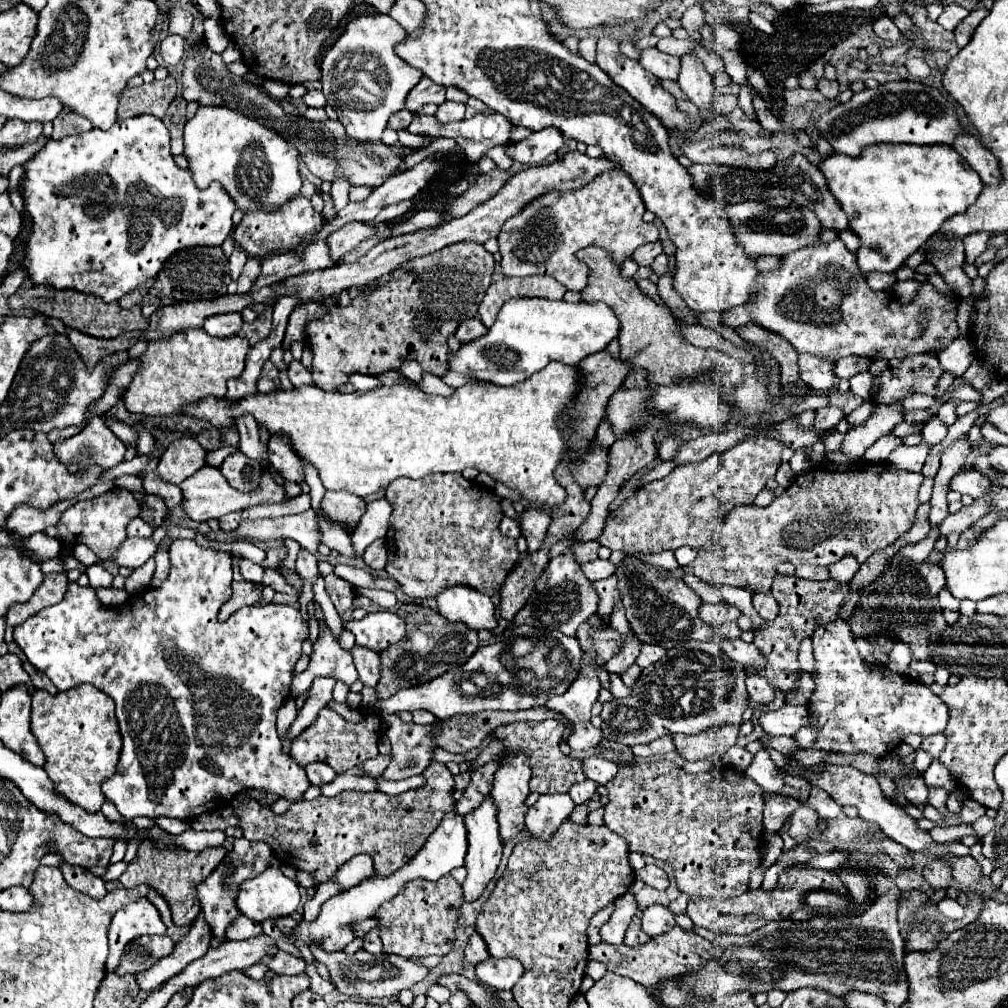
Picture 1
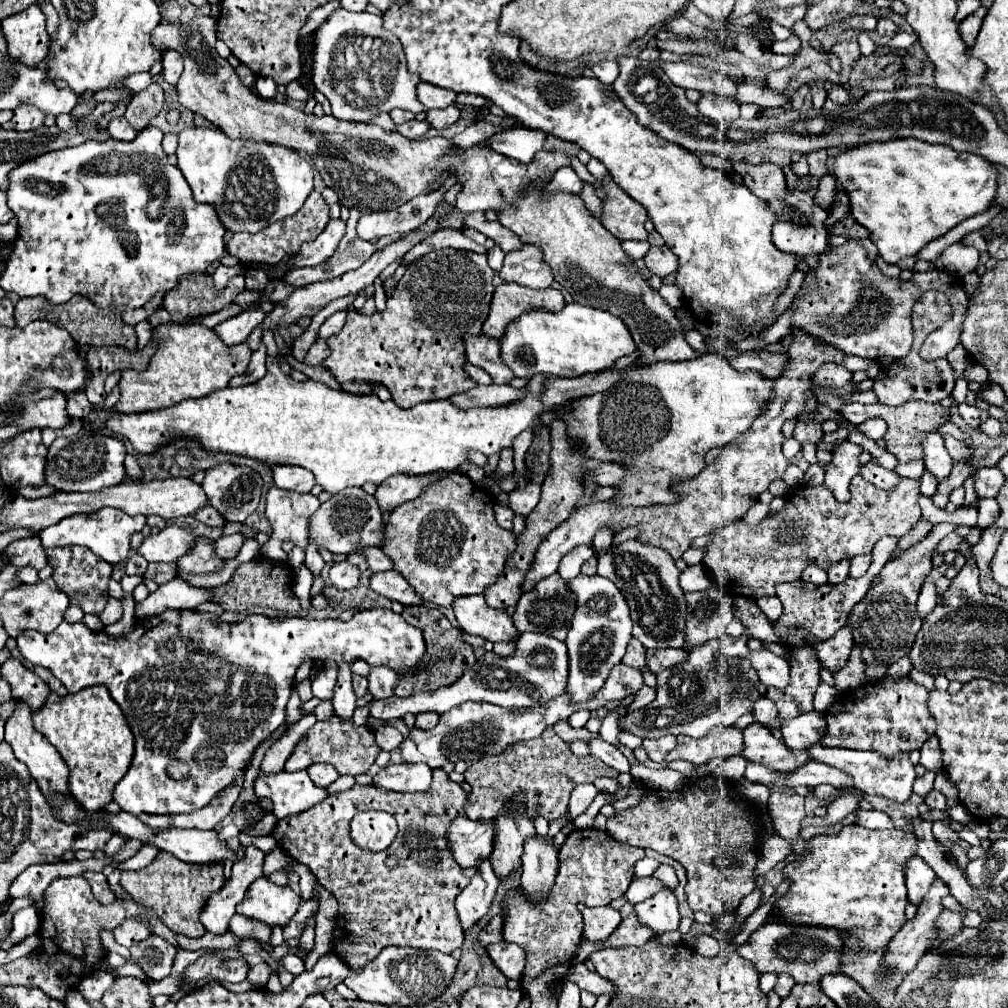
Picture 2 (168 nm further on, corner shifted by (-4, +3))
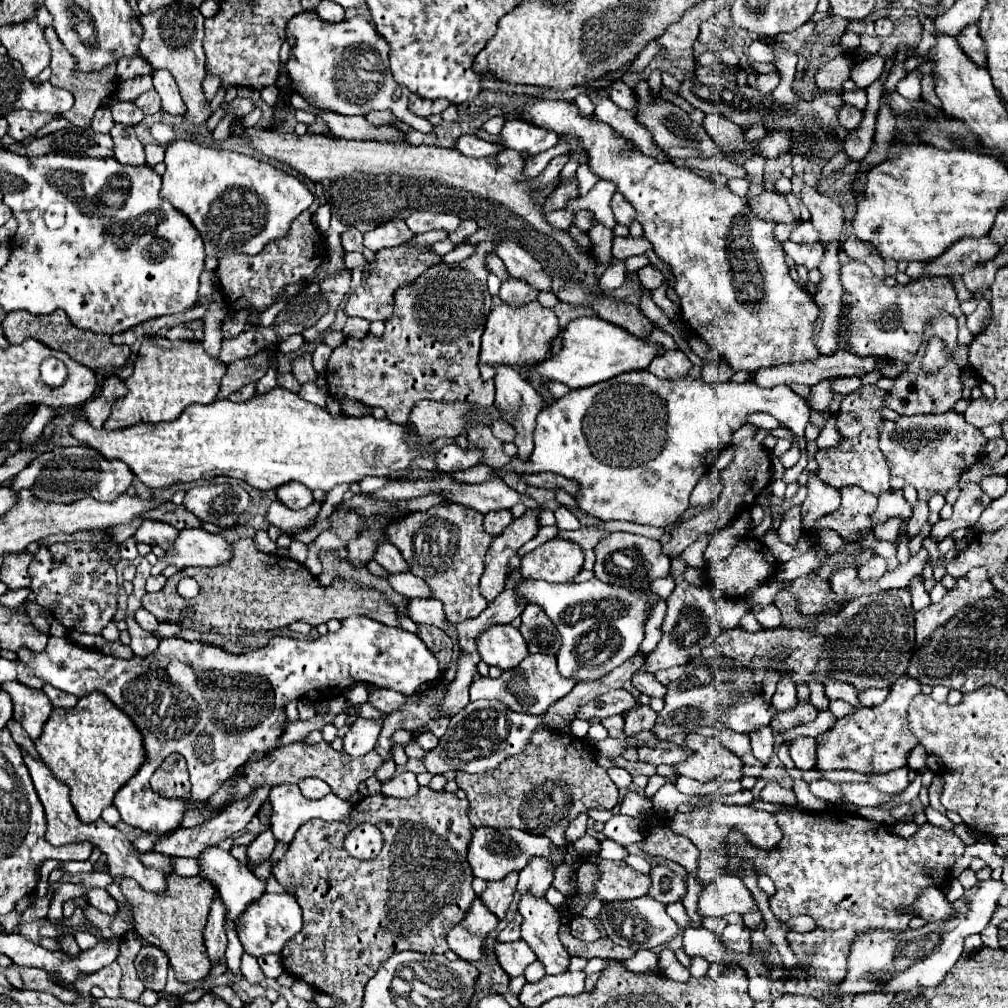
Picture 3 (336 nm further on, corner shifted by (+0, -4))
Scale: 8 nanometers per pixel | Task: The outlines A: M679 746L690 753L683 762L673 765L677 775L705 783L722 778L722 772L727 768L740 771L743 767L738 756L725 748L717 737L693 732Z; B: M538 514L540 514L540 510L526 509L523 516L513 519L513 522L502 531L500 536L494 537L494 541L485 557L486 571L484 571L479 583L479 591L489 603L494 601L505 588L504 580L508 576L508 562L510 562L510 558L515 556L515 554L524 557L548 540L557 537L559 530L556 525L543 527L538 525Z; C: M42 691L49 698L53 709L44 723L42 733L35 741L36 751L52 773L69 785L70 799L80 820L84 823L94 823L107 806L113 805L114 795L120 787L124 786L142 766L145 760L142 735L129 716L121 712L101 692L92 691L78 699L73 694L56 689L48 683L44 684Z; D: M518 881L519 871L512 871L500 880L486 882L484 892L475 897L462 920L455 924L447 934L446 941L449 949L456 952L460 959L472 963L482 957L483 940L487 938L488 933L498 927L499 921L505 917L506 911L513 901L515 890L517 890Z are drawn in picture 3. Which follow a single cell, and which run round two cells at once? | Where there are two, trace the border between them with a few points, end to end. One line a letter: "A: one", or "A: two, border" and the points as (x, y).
A: one
B: two, border (540, 527), (537, 533), (517, 550), (518, 553)
C: two, border (79, 699), (71, 707), (53, 708)
D: two, border (479, 896), (481, 901), (499, 920)

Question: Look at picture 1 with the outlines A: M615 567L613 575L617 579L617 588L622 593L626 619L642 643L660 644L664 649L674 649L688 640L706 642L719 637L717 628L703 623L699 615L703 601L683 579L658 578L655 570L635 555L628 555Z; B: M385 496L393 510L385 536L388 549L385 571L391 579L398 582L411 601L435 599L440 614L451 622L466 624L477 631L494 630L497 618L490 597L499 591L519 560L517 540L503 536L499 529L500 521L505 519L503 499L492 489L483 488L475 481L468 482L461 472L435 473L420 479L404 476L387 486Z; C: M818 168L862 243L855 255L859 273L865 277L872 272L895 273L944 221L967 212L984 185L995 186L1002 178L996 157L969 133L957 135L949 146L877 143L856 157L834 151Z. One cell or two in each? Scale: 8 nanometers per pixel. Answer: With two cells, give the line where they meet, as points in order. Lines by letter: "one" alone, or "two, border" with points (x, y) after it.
A: one
B: two, border (490, 596), (470, 585), (453, 583), (444, 587), (435, 598)
C: two, border (951, 145), (976, 172), (984, 184)

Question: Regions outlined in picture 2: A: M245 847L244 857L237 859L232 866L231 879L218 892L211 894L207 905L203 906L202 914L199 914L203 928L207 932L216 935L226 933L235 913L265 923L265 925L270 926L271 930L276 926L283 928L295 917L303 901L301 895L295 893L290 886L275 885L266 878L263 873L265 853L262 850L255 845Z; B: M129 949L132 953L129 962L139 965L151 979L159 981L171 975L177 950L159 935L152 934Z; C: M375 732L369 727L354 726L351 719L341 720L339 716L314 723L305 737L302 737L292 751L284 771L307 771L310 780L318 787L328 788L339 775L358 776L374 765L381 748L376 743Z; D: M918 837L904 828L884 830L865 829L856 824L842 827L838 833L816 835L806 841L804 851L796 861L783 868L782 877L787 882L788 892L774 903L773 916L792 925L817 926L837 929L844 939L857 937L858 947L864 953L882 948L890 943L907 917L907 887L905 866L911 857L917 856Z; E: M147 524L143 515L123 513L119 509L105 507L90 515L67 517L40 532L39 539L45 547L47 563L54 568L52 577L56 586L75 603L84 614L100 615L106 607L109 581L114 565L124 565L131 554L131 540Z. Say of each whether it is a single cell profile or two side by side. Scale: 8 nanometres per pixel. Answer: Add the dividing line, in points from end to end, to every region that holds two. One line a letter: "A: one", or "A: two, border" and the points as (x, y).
A: two, border (264, 876), (258, 877), (247, 888), (243, 898), (235, 907), (235, 912)
B: one
C: two, border (305, 770), (314, 762), (325, 762), (331, 764), (339, 774)
D: one
E: two, border (45, 548), (81, 545), (89, 548), (96, 555), (113, 565)

